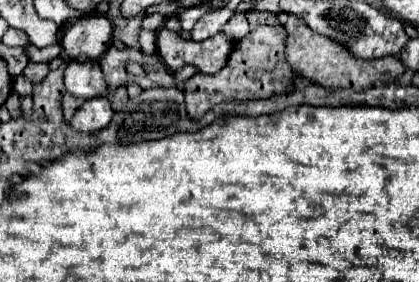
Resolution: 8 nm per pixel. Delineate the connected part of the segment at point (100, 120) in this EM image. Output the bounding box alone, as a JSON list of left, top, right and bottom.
[70,97,112,133]

